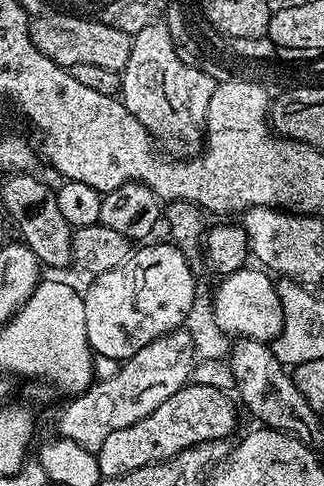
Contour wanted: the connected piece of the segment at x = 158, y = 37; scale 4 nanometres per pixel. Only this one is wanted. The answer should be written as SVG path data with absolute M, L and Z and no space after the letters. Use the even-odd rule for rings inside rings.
M152 21L133 35L129 61L121 72L121 98L125 109L129 109L160 144L176 143L187 153L200 150L215 84L216 80L201 68L181 61L167 27Z

